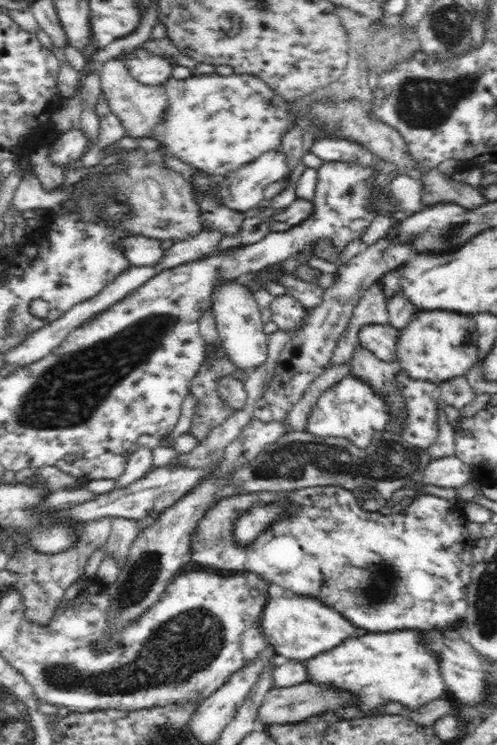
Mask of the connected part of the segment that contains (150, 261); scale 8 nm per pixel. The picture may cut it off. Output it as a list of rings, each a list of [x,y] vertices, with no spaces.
[[[142,235],[126,236],[118,242],[118,249],[124,251],[126,259],[130,261],[130,266],[156,266],[164,250],[160,247],[158,239],[151,239]]]

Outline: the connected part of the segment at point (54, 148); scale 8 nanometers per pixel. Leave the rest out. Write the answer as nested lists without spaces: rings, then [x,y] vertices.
[[[80,129],[60,132],[60,136],[56,137],[48,148],[48,159],[56,166],[68,165],[87,154],[88,142],[90,140]]]

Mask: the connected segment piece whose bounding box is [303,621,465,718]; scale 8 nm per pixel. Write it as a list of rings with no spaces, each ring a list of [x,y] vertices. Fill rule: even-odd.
[[[463,621],[458,626],[432,632],[410,628],[390,632],[364,632],[356,638],[346,638],[340,646],[304,661],[307,682],[351,692],[355,697],[347,706],[357,706],[362,718],[379,716],[377,709],[392,701],[416,710],[436,698],[442,698],[446,691],[439,670],[439,658],[423,642],[423,636],[431,633],[438,637],[460,637],[464,631]]]

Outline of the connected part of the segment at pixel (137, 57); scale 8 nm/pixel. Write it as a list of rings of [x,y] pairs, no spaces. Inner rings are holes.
[[[137,47],[124,52],[120,57],[124,61],[127,75],[138,83],[165,86],[172,78],[173,65],[153,52]]]

